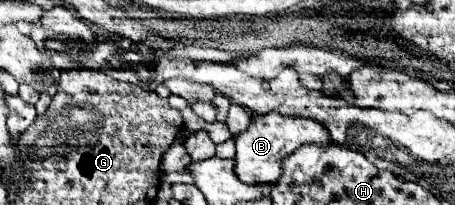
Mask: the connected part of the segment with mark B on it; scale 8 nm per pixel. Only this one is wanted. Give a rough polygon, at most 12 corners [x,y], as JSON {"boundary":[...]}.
{"boundary":[[255,115],[235,137],[243,183],[273,183],[301,145],[331,145],[319,121]]}

